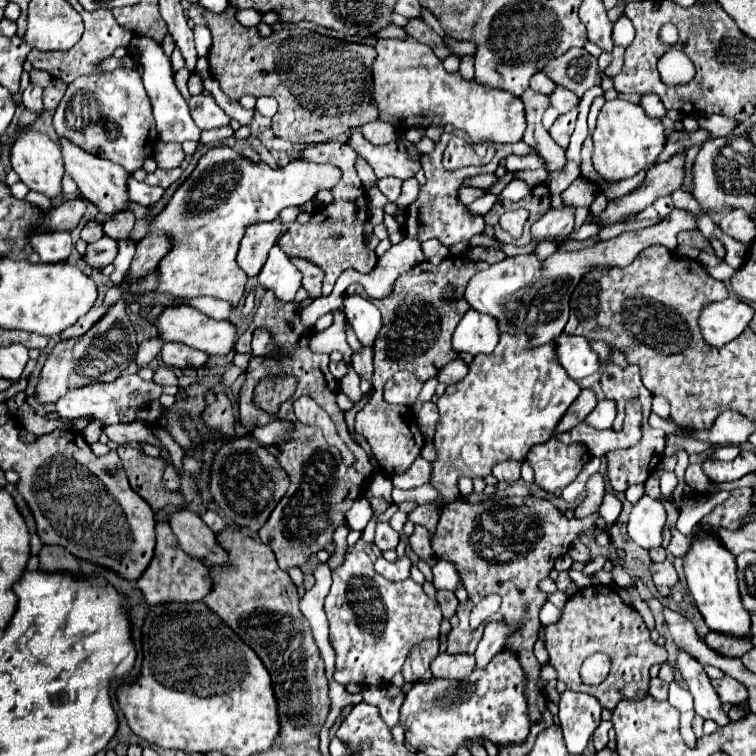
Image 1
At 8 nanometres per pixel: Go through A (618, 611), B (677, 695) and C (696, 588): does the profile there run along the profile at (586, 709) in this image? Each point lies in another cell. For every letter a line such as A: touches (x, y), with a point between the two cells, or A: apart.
A: touches (589, 695)
B: apart
C: apart

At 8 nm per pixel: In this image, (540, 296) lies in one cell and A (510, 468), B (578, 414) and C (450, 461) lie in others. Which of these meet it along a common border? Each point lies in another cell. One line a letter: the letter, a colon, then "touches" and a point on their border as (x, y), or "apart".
A: apart
B: apart
C: touches (524, 336)

